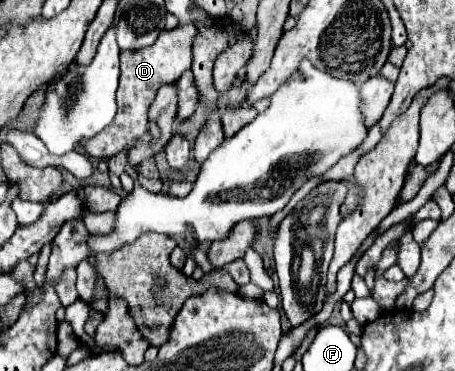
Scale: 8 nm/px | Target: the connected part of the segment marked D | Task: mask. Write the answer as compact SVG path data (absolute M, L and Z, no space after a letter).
M184 25L176 27L172 31L162 31L156 39L154 45L138 51L126 51L120 53L120 87L116 93L118 99L118 115L114 119L114 125L106 127L94 141L86 141L86 153L90 157L106 159L114 157L122 151L128 151L130 147L136 145L136 141L148 131L148 119L146 119L146 109L150 101L154 99L156 91L162 85L174 83L182 73L190 71L192 65L192 45L196 41L198 29L194 25Z

